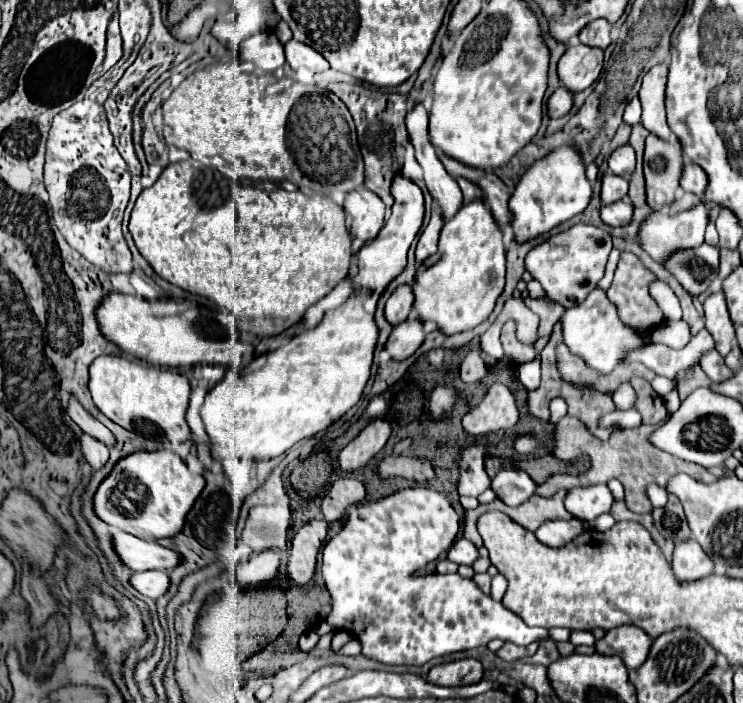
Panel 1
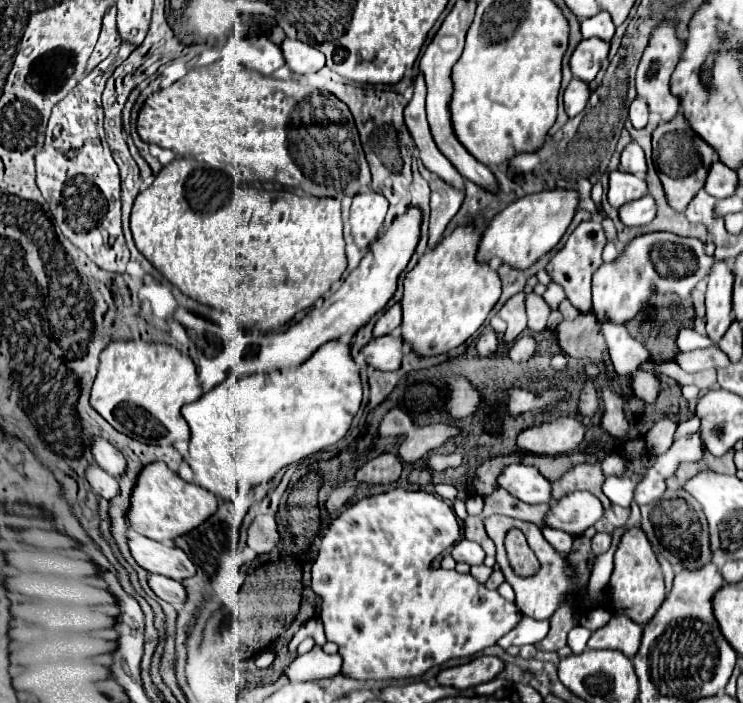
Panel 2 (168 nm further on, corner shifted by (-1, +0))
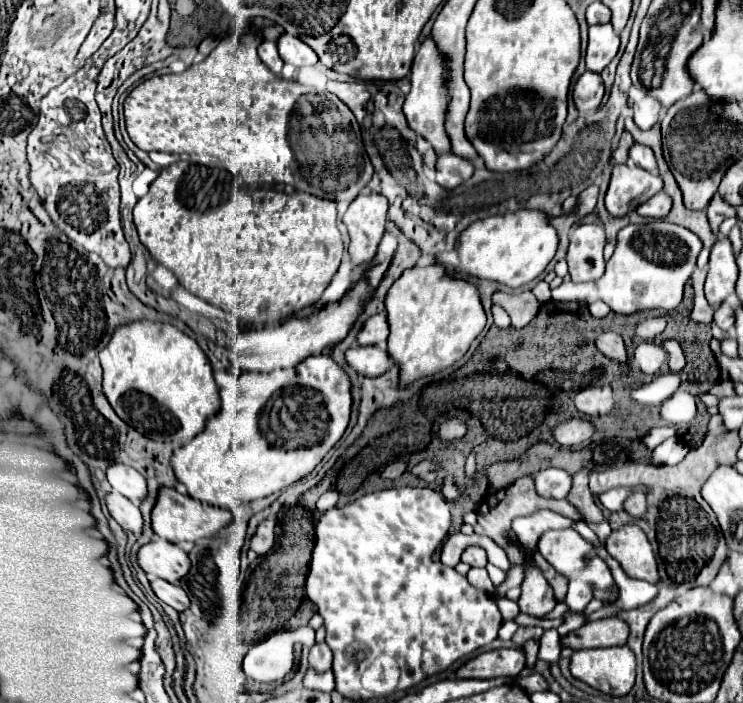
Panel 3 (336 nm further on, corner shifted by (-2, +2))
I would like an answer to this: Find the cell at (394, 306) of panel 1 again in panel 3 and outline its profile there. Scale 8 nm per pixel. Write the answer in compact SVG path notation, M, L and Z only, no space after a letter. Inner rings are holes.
M376 314L372 318L368 318L362 326L362 330L356 334L356 342L360 346L378 346L384 348L388 338L388 322L386 322L386 314Z

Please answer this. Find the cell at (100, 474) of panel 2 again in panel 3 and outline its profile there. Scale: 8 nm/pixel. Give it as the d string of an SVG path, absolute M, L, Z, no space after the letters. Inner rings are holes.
M108 494L106 498L110 516L124 528L124 532L132 532L132 534L142 534L142 514L138 510L138 506L134 502L128 502L128 498L120 498L118 494Z

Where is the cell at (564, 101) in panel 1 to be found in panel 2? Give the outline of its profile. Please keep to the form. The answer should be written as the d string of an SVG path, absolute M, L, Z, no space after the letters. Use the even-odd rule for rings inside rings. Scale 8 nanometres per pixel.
M573 78L569 82L569 86L565 88L565 92L563 92L563 106L565 106L567 116L569 118L577 116L585 108L587 100L589 100L589 88L587 88L587 84L583 84L581 80Z

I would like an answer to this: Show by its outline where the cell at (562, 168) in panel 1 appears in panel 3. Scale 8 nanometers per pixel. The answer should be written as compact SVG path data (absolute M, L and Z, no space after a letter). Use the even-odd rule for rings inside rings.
M518 210L512 214L488 216L472 222L456 240L460 264L456 270L482 280L500 282L508 288L522 288L538 278L554 258L558 246L556 230L548 224L546 214L534 210Z

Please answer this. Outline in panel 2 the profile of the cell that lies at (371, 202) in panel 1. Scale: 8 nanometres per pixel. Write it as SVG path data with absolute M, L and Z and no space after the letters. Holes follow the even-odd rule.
M363 190L353 196L349 222L353 240L361 250L367 250L375 242L379 228L383 226L385 214L387 214L387 200L381 194L373 190Z

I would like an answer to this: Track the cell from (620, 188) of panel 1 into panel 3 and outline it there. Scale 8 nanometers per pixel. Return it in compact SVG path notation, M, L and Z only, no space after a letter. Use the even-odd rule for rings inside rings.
M628 164L614 166L610 188L606 192L606 208L612 216L624 216L662 188L664 182L658 174Z

